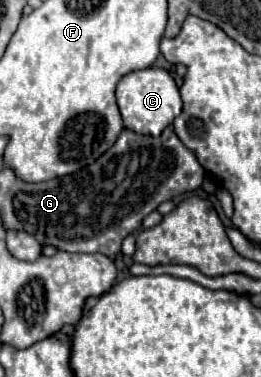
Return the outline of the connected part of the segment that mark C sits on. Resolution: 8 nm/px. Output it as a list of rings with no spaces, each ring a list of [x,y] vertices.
[[[145,68],[137,72],[125,74],[119,84],[117,84],[117,106],[123,116],[125,128],[139,132],[139,134],[149,134],[149,136],[159,136],[163,128],[167,128],[183,108],[179,88],[171,74],[163,68]]]

